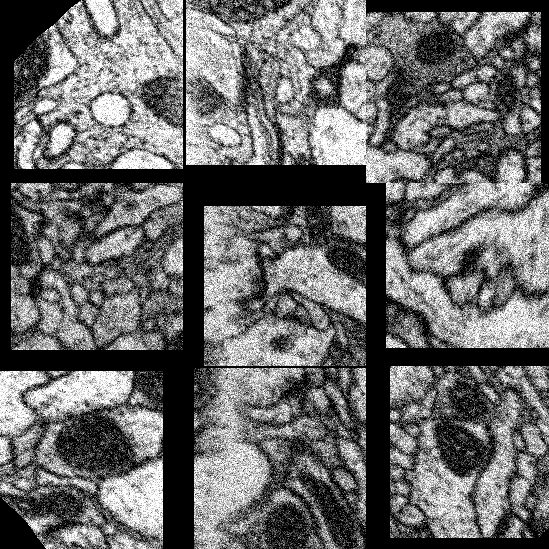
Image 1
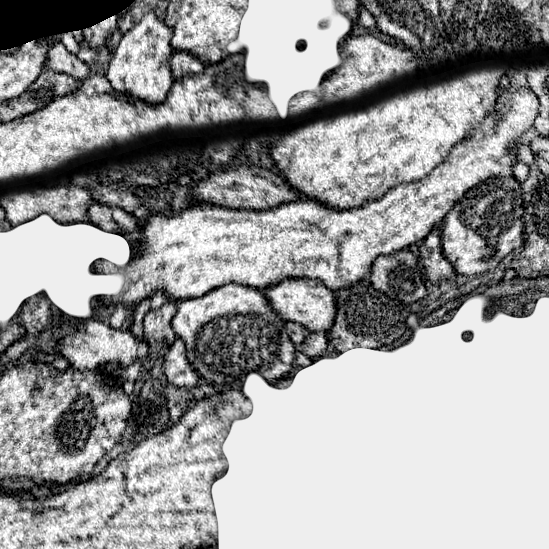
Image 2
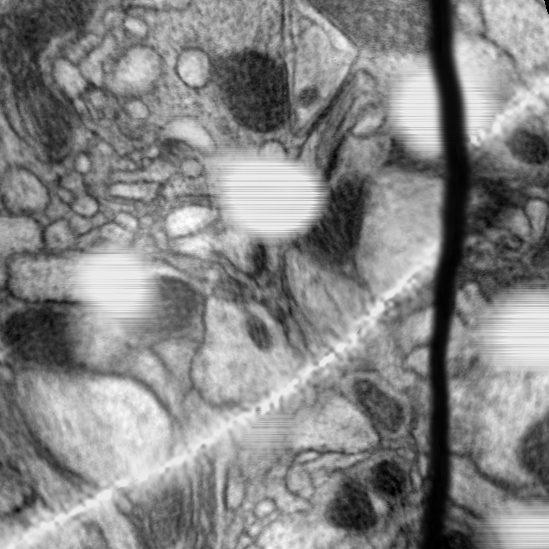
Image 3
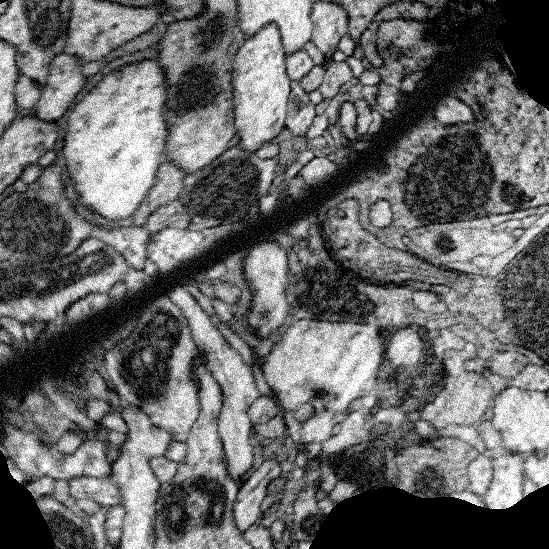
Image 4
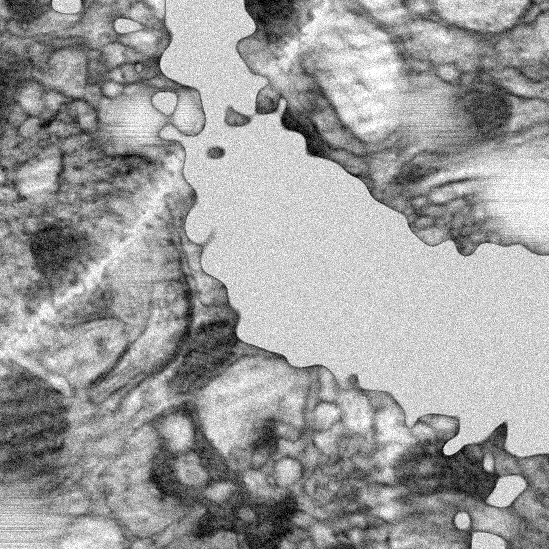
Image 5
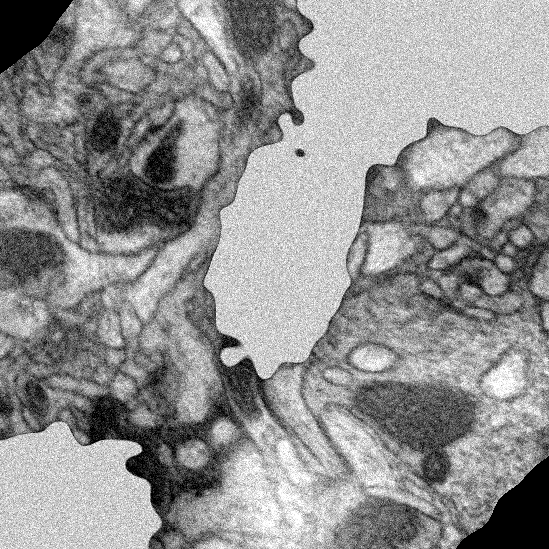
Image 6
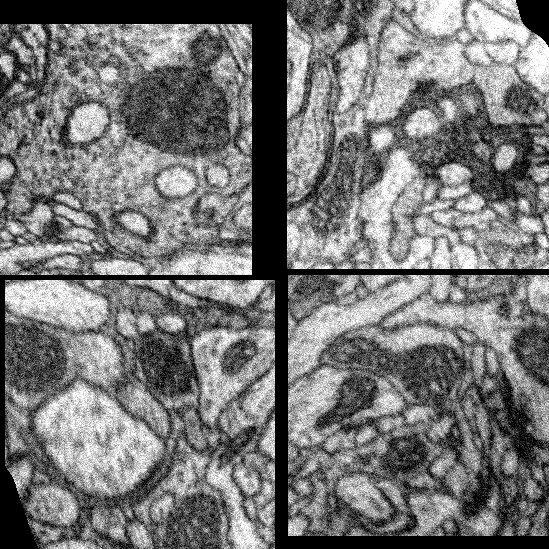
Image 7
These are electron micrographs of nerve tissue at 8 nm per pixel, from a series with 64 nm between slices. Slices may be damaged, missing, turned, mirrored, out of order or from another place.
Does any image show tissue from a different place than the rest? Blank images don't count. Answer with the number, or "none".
2

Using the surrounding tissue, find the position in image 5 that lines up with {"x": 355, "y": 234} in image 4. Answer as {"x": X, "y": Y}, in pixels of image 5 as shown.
{"x": 164, "y": 311}

